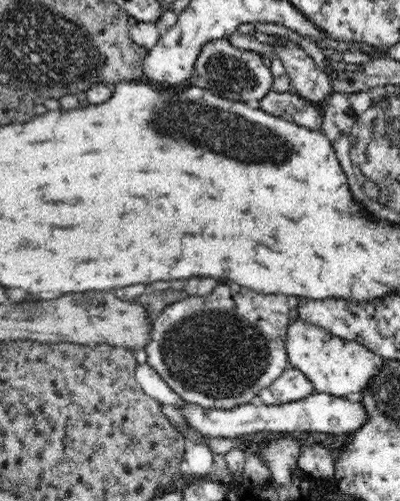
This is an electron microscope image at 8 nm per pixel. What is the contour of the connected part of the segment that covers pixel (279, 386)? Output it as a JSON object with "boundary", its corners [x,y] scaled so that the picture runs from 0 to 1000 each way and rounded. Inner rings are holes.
{"boundary":[[[728,731],[678,768],[655,776],[640,800],[663,808],[720,806],[775,790],[783,782],[788,782],[783,766],[763,747]]]}

